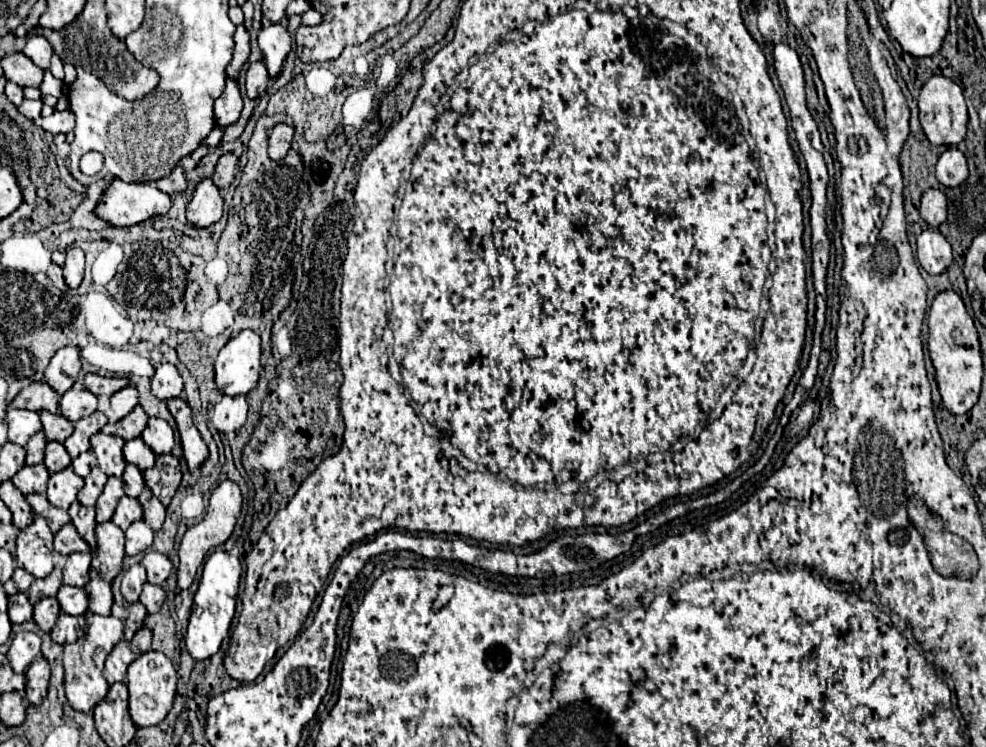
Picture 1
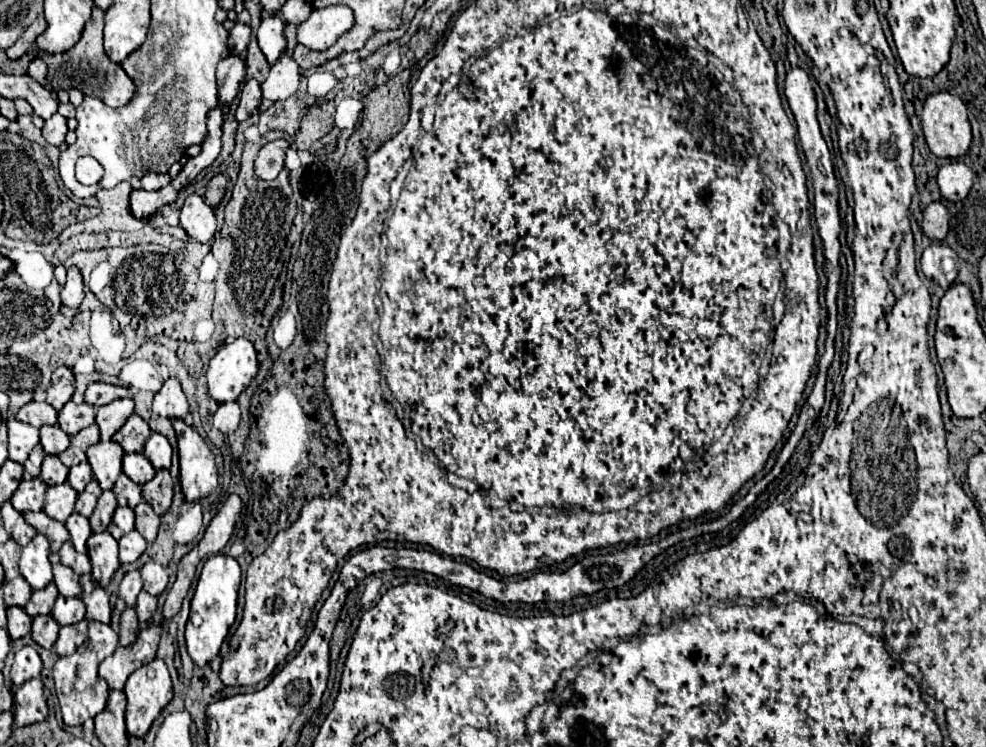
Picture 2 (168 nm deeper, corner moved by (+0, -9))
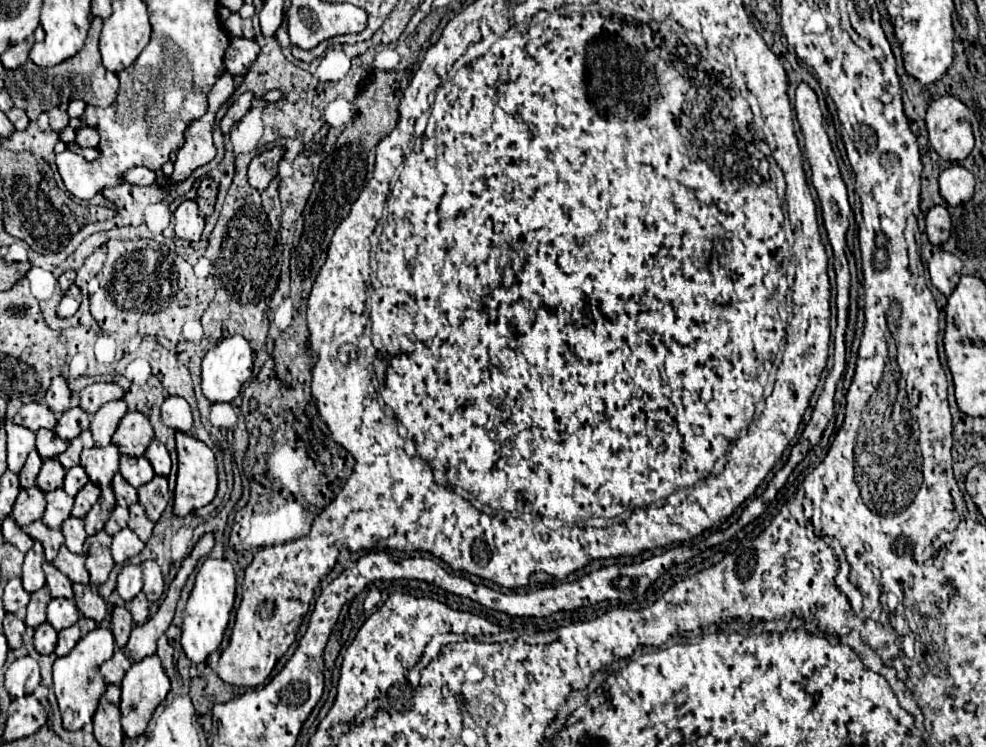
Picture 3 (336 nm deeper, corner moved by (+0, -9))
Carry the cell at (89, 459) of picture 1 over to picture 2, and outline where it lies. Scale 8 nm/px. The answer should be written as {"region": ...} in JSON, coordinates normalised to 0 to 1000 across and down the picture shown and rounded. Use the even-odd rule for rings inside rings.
{"region":[[[85,620],[85,622],[75,622],[75,625],[71,625],[71,633],[69,633],[69,647],[81,660],[91,644],[95,641],[95,636],[93,636],[93,625],[89,622],[89,620]]]}

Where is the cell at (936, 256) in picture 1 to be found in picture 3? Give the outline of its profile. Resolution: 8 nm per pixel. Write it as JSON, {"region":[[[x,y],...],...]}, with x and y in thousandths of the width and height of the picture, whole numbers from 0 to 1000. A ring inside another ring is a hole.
{"region":[[[951,333],[941,352],[941,365],[943,365],[947,384],[955,390],[959,398],[963,398],[974,376],[976,349],[970,341]]]}

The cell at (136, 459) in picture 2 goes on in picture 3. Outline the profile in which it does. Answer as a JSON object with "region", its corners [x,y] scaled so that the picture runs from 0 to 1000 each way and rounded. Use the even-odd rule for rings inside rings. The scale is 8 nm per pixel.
{"region":[[[130,609],[122,612],[122,633],[138,655],[154,644],[158,636],[148,612],[130,612]]]}

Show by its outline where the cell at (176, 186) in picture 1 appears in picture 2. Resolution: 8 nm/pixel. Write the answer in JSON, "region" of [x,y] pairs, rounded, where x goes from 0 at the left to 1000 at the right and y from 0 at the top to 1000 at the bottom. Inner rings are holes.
{"region":[[[152,232],[152,234],[146,234],[142,242],[144,242],[144,253],[160,256],[160,253],[168,250],[174,240],[172,240],[172,234],[156,234],[156,232]]]}

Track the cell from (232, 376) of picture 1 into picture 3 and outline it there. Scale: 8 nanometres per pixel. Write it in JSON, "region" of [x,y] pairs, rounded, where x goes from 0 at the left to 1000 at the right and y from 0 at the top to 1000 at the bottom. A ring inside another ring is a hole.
{"region":[[[235,448],[221,456],[205,481],[205,526],[213,539],[235,537],[245,515],[256,505],[256,467],[245,448]]]}

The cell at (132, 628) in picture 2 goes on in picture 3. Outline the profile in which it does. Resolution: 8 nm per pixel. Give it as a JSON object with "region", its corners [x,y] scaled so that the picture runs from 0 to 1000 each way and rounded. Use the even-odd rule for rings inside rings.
{"region":[[[116,813],[116,818],[114,818],[114,847],[116,847],[116,858],[120,866],[128,863],[134,839],[136,839],[136,831],[134,831],[132,818],[128,813]]]}

